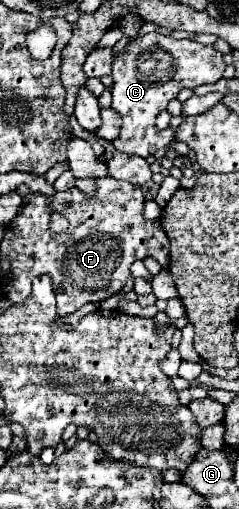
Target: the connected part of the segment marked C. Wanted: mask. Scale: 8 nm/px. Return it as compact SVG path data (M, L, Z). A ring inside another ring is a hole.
M161 33L137 35L113 57L113 103L111 107L121 115L123 125L119 137L113 141L117 151L147 157L151 149L163 149L173 141L171 135L161 133L155 125L157 115L167 109L167 103L179 95L183 87L195 89L203 83L217 83L223 77L223 55L213 45L201 45L191 39L171 39Z

